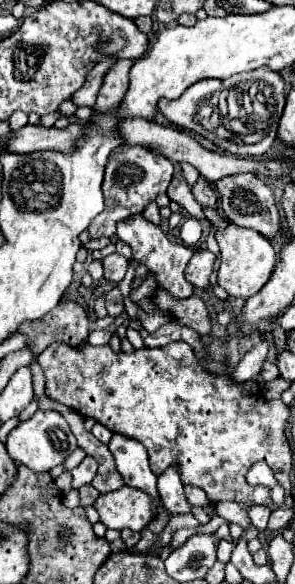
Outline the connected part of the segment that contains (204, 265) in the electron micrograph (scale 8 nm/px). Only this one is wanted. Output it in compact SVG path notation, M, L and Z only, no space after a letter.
M199 250L193 256L193 260L187 264L187 270L185 270L187 280L201 290L209 288L209 276L213 272L213 264L215 264L215 254L209 250Z

